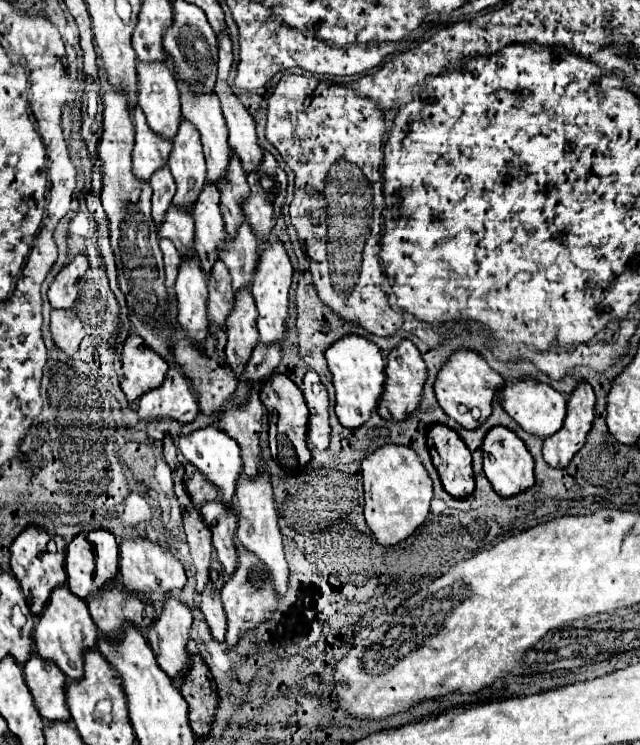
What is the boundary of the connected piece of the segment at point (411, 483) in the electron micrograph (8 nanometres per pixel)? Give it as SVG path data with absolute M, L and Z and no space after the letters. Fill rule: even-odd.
M382 446L362 462L364 518L380 546L394 546L416 532L430 514L432 480L408 446Z

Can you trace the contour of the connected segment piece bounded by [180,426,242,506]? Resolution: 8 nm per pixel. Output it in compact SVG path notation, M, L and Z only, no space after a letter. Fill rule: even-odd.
M208 426L208 428L202 428L202 430L192 432L188 436L180 436L180 452L190 464L194 464L208 478L208 482L212 482L220 490L222 502L226 506L232 506L232 498L234 498L234 492L236 492L236 482L242 474L240 448L236 446L236 442L232 438L228 438L228 434L224 434L216 426Z

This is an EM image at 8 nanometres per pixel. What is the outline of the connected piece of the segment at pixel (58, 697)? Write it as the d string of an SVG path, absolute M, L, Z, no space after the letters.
M32 654L28 666L22 670L40 716L50 722L70 720L66 704L66 678L60 668L54 662L44 662L38 654Z

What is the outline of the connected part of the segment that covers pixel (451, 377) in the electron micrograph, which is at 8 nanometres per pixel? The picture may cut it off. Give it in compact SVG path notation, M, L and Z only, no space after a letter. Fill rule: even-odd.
M460 350L460 352L454 352L450 356L450 362L446 362L446 366L440 370L434 390L436 390L438 404L452 420L456 420L466 430L476 430L492 414L494 396L502 386L504 386L504 378L498 372L494 372L484 362L484 358L480 358L472 350ZM472 408L480 410L480 422L472 418Z

